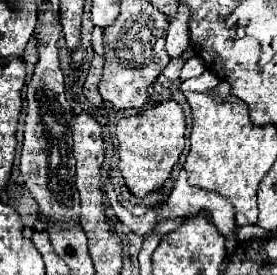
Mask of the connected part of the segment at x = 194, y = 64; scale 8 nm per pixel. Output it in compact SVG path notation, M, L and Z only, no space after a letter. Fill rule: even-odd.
M192 56L190 60L186 60L180 78L182 78L182 80L188 80L188 78L194 78L194 76L200 76L204 70L206 70L204 62L202 62L198 56Z

